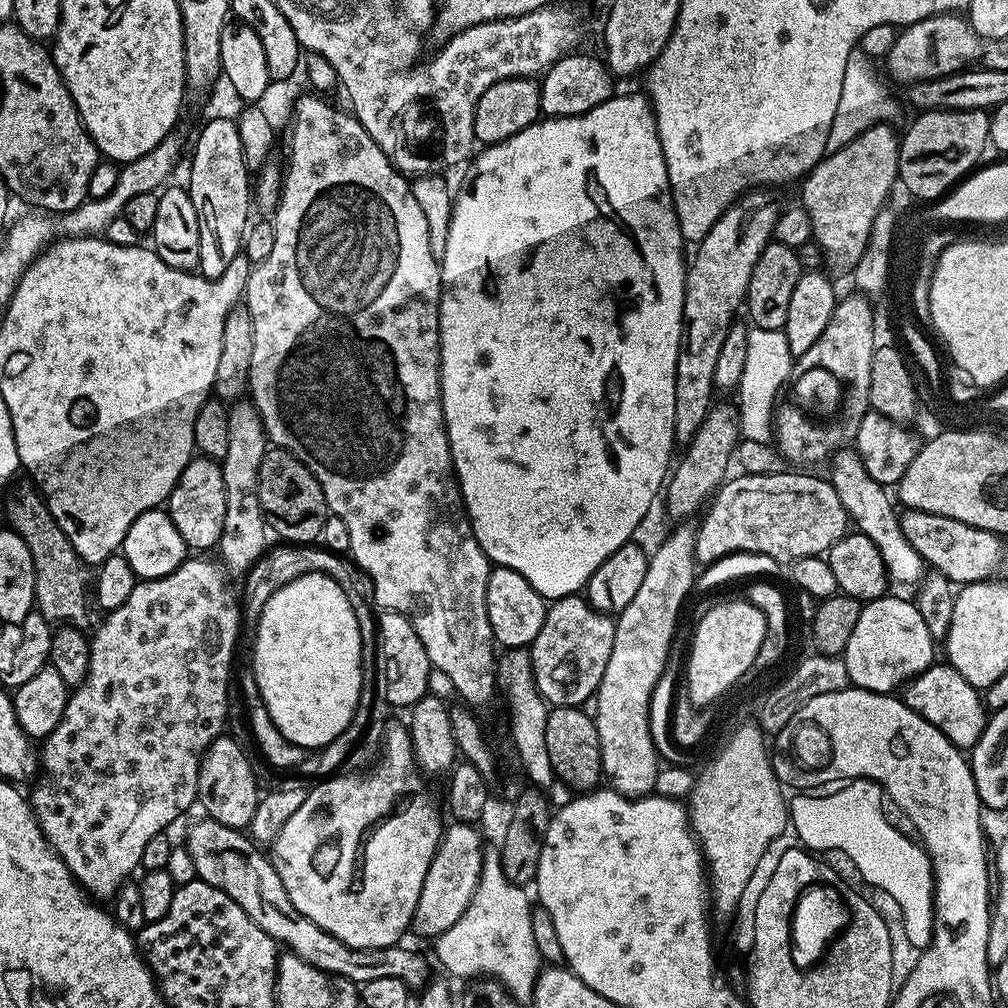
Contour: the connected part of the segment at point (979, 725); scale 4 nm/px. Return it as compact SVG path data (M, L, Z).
M947 662L933 663L932 667L927 668L923 675L914 680L907 689L906 703L915 712L926 717L929 722L957 748L961 750L971 750L975 748L983 735L985 725L988 723L989 713L984 713L985 701L980 701L981 693L962 674L958 674Z

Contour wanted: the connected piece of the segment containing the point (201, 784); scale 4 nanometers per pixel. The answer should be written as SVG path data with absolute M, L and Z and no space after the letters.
M221 734L204 749L200 757L200 773L196 787L199 807L204 807L209 817L237 830L244 830L251 825L256 805L256 776L252 773L252 764L246 753L240 749L236 740L231 740L228 734Z

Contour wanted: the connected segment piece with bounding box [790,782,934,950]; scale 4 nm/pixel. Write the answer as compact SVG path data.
M852 782L847 786L837 787L834 791L836 790L837 792L832 793L830 796L816 796L820 794L796 794L793 795L796 797L791 797L790 818L794 832L796 828L796 836L801 840L797 841L799 841L809 853L815 854L820 863L826 866L826 870L834 870L834 874L838 874L838 878L842 878L842 882L846 882L853 890L862 893L865 899L869 900L872 904L875 904L877 911L888 918L896 916L897 922L900 923L901 934L906 936L907 940L916 947L916 950L927 948L932 942L932 922L934 919L934 881L932 879L932 862L928 859L927 852L924 851L923 847L921 847L911 835L909 835L910 837L903 836L903 834L888 821L888 816L884 813L884 804L886 805L886 800L882 795L882 789L879 784L871 782Z

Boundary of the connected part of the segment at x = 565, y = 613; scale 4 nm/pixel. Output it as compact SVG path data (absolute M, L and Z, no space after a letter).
M577 594L551 601L547 605L548 613L542 622L542 630L538 630L538 638L534 638L530 646L536 689L545 702L558 708L584 706L587 705L587 700L589 703L595 697L596 689L602 682L602 674L606 674L606 662L610 662L610 650L614 647L615 619L609 613L592 607L582 597L583 595Z

